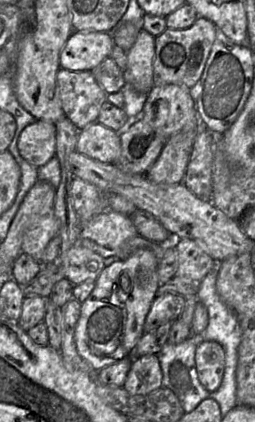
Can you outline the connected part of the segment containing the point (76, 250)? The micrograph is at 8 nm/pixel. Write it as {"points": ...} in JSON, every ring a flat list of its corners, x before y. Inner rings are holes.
{"points":[[79,243,72,246,66,253,61,253,60,247,58,264,63,277,68,279,73,285,78,285,85,281,95,281,101,271,105,268,104,258,81,246]]}

